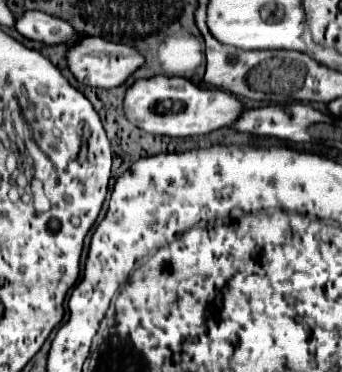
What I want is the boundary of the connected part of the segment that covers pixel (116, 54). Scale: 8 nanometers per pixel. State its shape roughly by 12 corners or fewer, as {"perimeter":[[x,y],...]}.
{"perimeter":[[85,37],[69,49],[75,79],[123,85],[145,59],[129,45]]}

